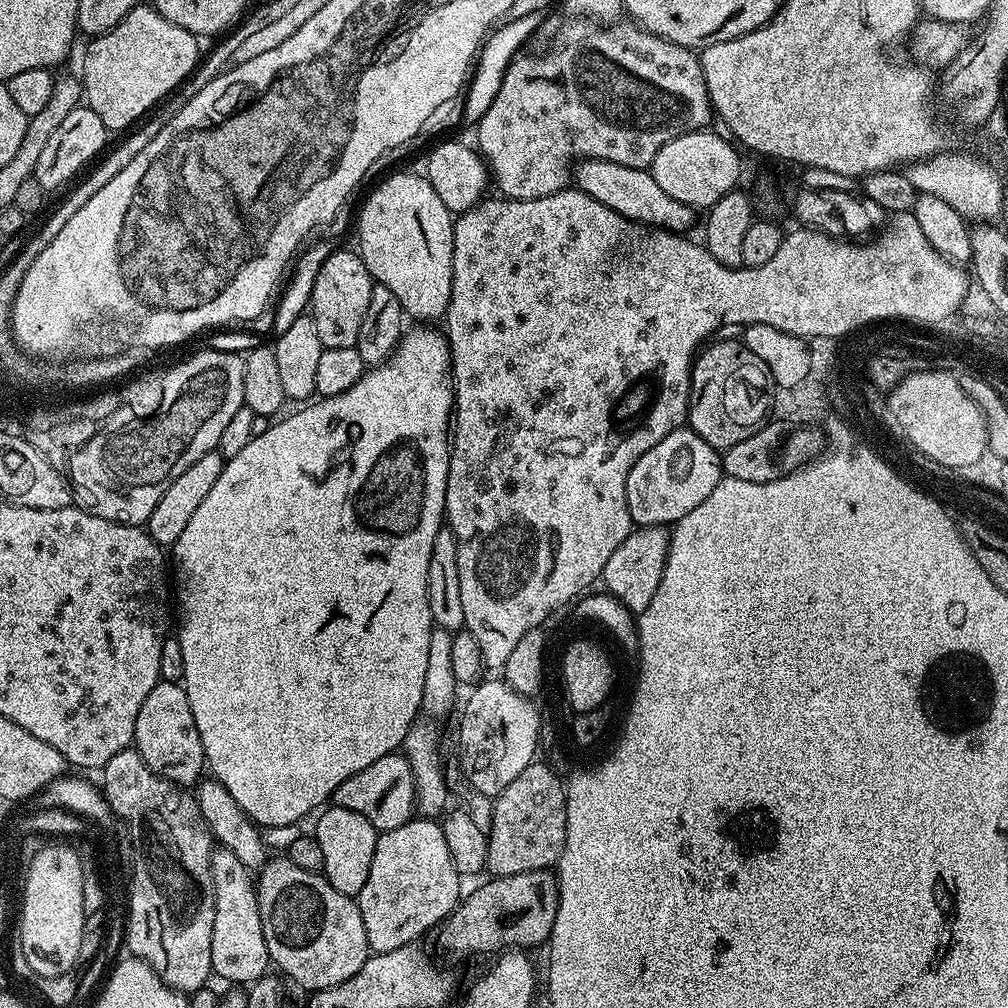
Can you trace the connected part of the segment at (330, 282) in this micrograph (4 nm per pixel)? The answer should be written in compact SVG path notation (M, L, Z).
M333 250L322 262L318 278L314 281L310 315L314 326L318 326L318 338L325 348L355 348L358 330L362 330L362 318L366 318L366 310L370 310L373 283L359 251Z

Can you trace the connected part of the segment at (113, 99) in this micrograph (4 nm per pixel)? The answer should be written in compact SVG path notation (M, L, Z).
M144 2L137 3L136 8L130 10L130 14L126 14L126 18L118 22L118 26L114 26L114 30L91 37L87 43L88 53L84 56L84 74L82 73L82 100L87 108L98 114L98 118L102 118L102 122L112 134L120 131L123 133L137 122L143 121L143 116L148 111L151 113L165 97L175 93L196 72L201 59L201 41L197 36L190 30L182 30L182 26L174 26L174 22L170 22Z

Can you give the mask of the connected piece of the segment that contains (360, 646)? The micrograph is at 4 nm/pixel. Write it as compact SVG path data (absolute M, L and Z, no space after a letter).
M412 326L400 337L400 344L393 352L392 357L382 364L369 367L350 386L350 390L342 390L337 396L325 396L315 402L303 405L301 412L292 412L285 420L277 419L266 434L258 434L252 437L252 441L243 448L234 458L227 461L218 474L218 482L206 494L202 506L194 513L194 518L182 530L182 538L178 538L176 544L171 545L170 560L176 563L176 576L174 572L174 596L180 599L180 633L178 639L182 646L182 666L184 667L184 679L182 681L186 690L186 698L190 698L190 710L194 714L194 726L198 726L198 734L202 738L204 758L211 775L233 795L235 802L242 811L260 825L263 829L272 827L284 827L291 824L300 824L303 816L311 817L321 806L331 801L334 790L346 782L358 770L366 770L373 762L378 762L386 754L397 751L403 745L408 731L416 723L420 716L422 706L422 694L426 686L426 658L430 658L430 634L433 630L432 615L430 614L430 598L428 597L428 571L430 570L430 550L434 546L434 538L442 530L446 520L444 499L446 498L446 478L448 477L448 454L450 451L450 425L454 420L454 405L456 395L452 389L452 355L448 349L448 337L443 331L435 332L432 326Z

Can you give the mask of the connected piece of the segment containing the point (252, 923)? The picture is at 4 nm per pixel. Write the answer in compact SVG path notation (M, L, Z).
M217 847L212 854L212 881L214 882L214 938L210 938L210 958L213 973L224 980L233 980L233 985L248 986L259 981L270 968L270 959L266 946L266 938L262 934L262 918L258 910L256 885L254 876L246 866L238 860L231 850Z

